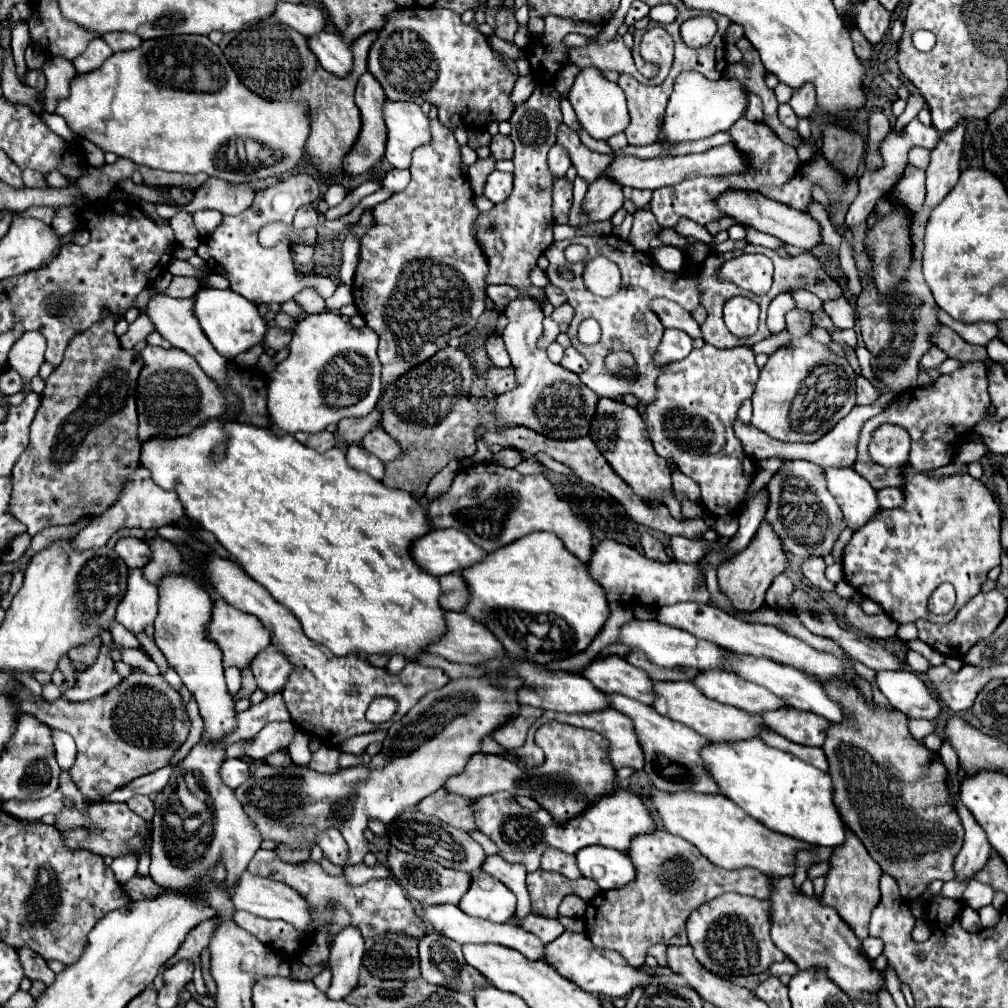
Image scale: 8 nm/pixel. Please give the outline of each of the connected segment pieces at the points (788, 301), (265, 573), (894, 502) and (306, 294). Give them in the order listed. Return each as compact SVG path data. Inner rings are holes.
M782 292L772 300L772 304L768 308L768 330L772 334L778 334L778 332L782 332L786 328L784 316L792 308L796 308L796 304L794 304L794 298L788 292Z
M212 418L204 426L198 426L190 436L182 436L182 438L174 438L174 440L146 442L140 452L140 464L152 472L152 478L156 480L158 486L162 486L164 490L174 490L180 496L186 516L190 520L198 522L204 530L212 532L218 538L218 542L236 558L236 562L244 568L244 572L250 578L254 578L258 584L262 584L274 596L274 600L278 600L280 604L284 604L288 610L292 610L296 614L296 618L302 622L302 628L310 640L324 644L326 648L332 650L332 654L336 654L336 656L400 654L406 660L414 662L416 656L424 654L430 644L434 644L436 640L440 640L446 634L444 610L438 604L438 598L442 596L438 578L424 572L422 568L418 568L418 564L414 562L414 558L410 554L414 540L426 536L432 530L428 524L424 506L418 500L414 500L410 496L410 492L386 488L382 482L374 480L372 476L366 476L366 472L362 474L362 472L350 468L346 462L346 456L340 448L330 448L328 452L320 454L320 452L314 452L312 448L302 446L290 434L278 438L268 428L256 428L256 426L248 426L248 424L240 424L240 422L220 422L218 418ZM216 444L226 446L226 458L222 462L212 462L212 458L210 458L212 448Z
M884 488L884 490L878 490L878 500L880 500L882 508L900 508L900 504L904 504L902 488Z
M304 288L304 292L294 296L294 300L304 314L318 314L318 312L326 310L324 298L314 288Z

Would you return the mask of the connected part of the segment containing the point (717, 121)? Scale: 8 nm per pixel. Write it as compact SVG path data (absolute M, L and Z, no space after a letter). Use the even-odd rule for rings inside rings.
M682 72L674 80L674 90L666 108L666 118L662 124L662 142L688 142L712 136L716 132L728 130L746 112L746 96L740 80L720 78L716 82L704 78L698 72Z

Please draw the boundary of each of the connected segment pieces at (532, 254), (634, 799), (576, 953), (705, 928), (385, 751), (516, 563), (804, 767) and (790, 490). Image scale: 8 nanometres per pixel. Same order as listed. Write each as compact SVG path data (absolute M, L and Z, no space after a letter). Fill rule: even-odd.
M538 84L532 96L516 106L512 118L512 142L516 146L514 154L514 190L512 196L494 206L490 212L480 212L474 224L474 238L478 240L482 252L488 260L486 284L510 284L518 290L530 286L528 272L536 266L536 260L552 244L552 176L546 164L548 150L556 142L558 126L562 124L560 94L550 84Z
M626 790L602 796L584 814L568 820L566 824L556 824L546 810L530 812L522 808L514 800L514 796L508 792L498 792L498 794L478 798L474 802L474 810L476 810L478 830L498 844L500 856L512 864L516 862L524 864L528 872L534 872L540 868L540 858L546 852L546 848L558 848L568 854L576 854L580 848L598 844L598 846L620 850L620 852L628 852L630 840L634 836L642 836L646 832L658 830L658 824L652 818L646 804L636 794Z
M564 930L560 938L546 944L546 958L548 964L552 964L564 978L574 980L574 984L578 984L590 994L604 998L624 998L634 988L646 988L656 980L656 976L626 964L626 958L622 958L622 954L604 948L594 948L584 930Z
M722 894L700 908L688 918L688 940L696 960L716 976L732 980L736 976L760 974L774 962L782 962L786 954L770 940L770 902L762 902L742 894Z
M456 678L450 680L444 688L428 692L418 700L410 712L394 722L388 730L384 746L380 754L372 756L370 766L354 766L342 768L336 774L320 774L308 766L290 764L288 768L272 768L268 764L260 764L254 774L236 790L236 798L242 802L246 814L256 822L264 840L276 840L280 844L300 846L300 844L318 844L318 834L328 830L330 826L338 826L344 840L348 844L346 867L360 864L368 854L368 840L364 838L364 830L370 818L382 820L384 824L392 822L402 810L414 808L422 798L434 794L438 788L446 784L446 780L458 772L464 772L470 756L480 752L480 744L486 736L492 736L496 728L506 724L506 720L518 716L518 688L522 688L522 680L502 678L490 682L488 678Z
M552 532L528 534L522 540L516 540L510 546L488 554L476 566L462 570L462 576L472 592L466 614L486 624L486 628L498 640L502 640L510 656L528 658L538 664L548 664L552 660L562 660L584 652L602 630L610 614L604 588L596 580L592 580L586 564L580 562L572 552L568 552L562 540L558 540L558 536L554 536Z
M760 738L734 744L708 744L702 750L702 758L722 792L770 830L818 846L836 848L844 844L846 824L834 804L830 774L768 746Z
M806 460L784 462L784 466L772 476L768 492L770 506L764 520L774 528L786 552L804 560L808 556L826 556L832 552L834 542L838 540L846 524L842 518L842 510L826 488L824 468Z

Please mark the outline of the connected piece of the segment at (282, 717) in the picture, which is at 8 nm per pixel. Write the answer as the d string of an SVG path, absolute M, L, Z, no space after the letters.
M282 692L268 696L264 702L250 706L248 710L238 714L238 728L226 738L226 744L234 744L238 740L254 738L268 722L288 722L290 714L284 704Z

